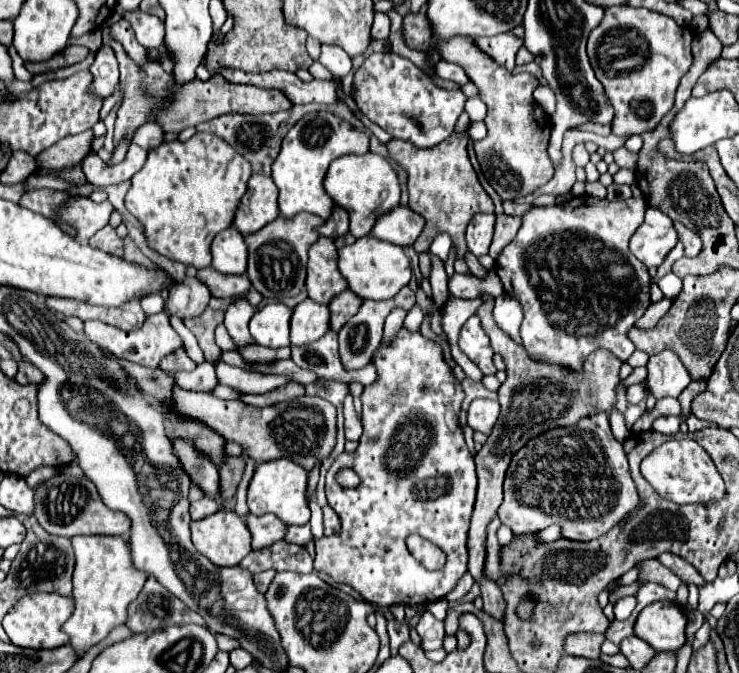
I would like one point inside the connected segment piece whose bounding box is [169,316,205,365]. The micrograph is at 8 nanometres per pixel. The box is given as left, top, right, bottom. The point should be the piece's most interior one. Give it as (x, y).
(190, 343)

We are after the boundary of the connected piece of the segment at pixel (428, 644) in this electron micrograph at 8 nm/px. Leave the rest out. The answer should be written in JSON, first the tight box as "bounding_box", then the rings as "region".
{"bounding_box":[416,611,444,651],"region":[[[426,611],[420,619],[420,623],[416,625],[416,631],[422,639],[420,647],[422,651],[434,651],[442,647],[442,639],[444,639],[444,623],[438,621],[430,611]]]}

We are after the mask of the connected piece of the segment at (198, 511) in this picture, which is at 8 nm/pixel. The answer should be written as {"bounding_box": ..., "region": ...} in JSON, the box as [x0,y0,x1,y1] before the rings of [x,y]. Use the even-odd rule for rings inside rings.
{"bounding_box":[190,497,218,521],"region":[[[204,497],[204,499],[200,499],[200,501],[190,505],[190,515],[192,515],[194,521],[196,519],[204,519],[204,517],[216,513],[216,511],[218,511],[218,501],[216,499],[212,501],[210,497]]]}

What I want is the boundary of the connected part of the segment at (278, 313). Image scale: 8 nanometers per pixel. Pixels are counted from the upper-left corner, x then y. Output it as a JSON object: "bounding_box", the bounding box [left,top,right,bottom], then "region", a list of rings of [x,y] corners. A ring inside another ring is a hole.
{"bounding_box":[250,303,292,347],"region":[[[268,303],[250,319],[250,333],[258,345],[286,347],[290,345],[292,309],[284,303]]]}

